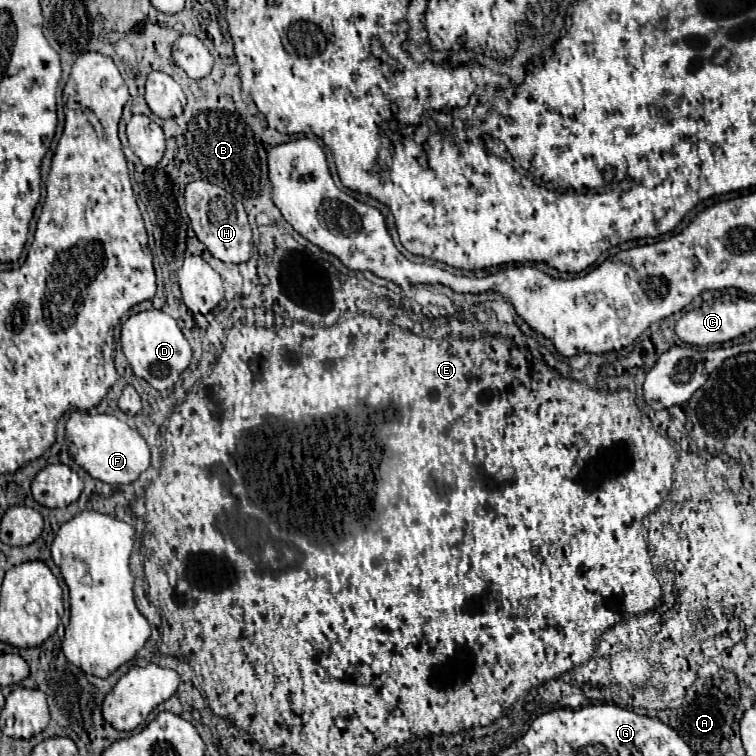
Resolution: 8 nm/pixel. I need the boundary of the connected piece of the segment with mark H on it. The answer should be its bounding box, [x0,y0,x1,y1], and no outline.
[186,181,252,263]

